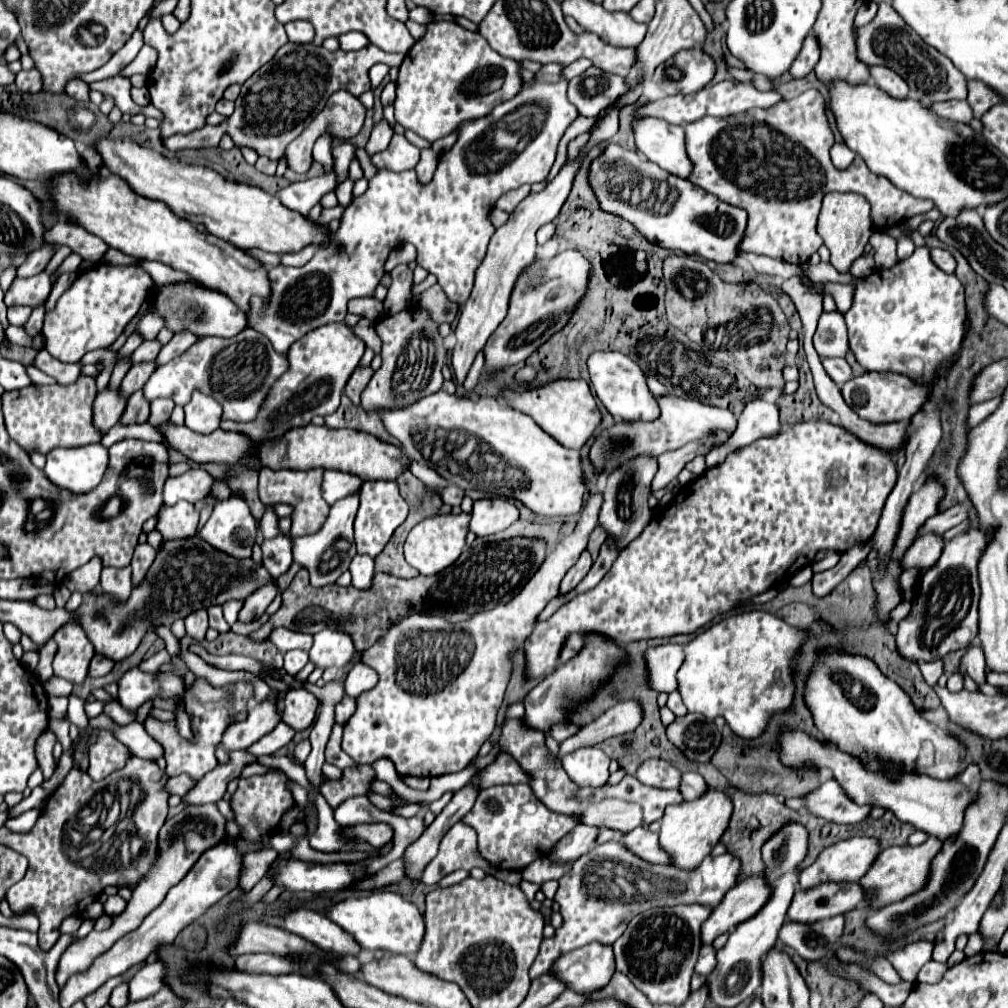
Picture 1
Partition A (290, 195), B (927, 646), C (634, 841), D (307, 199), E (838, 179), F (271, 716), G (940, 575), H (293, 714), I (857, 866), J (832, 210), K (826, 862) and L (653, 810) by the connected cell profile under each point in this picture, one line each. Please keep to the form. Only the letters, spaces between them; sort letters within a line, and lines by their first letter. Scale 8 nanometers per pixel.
A D
B G
C
E
F
H
I K
J
L

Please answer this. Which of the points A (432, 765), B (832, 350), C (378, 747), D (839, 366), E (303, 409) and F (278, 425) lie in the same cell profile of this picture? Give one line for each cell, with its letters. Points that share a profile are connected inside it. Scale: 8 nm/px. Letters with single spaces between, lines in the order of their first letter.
A C
B
D
E F

